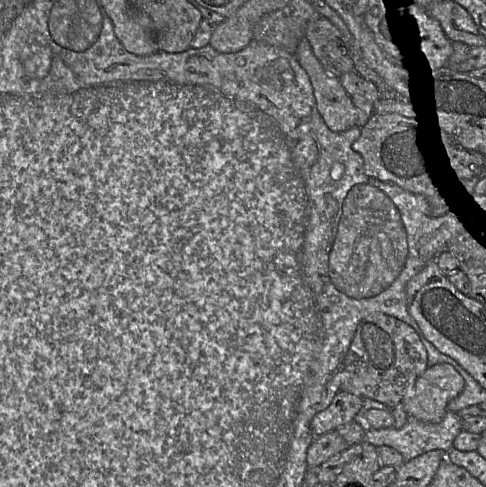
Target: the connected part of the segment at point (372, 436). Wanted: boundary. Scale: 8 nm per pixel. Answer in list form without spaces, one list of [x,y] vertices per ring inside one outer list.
[[[447,409],[439,423],[425,423],[408,415],[403,427],[370,429],[366,431],[364,441],[376,447],[392,447],[401,453],[405,461],[409,461],[433,450],[447,453],[461,431],[462,419],[458,413]]]

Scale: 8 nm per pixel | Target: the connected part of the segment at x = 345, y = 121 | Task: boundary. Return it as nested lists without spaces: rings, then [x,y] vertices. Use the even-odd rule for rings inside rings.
[[[305,37],[299,42],[295,56],[309,76],[317,109],[327,127],[333,132],[343,132],[357,126],[358,112],[351,96],[339,78],[323,68]]]

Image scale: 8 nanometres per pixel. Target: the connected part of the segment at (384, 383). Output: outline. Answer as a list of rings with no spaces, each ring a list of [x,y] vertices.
[[[373,313],[356,329],[340,374],[340,391],[377,400],[390,408],[404,400],[427,368],[427,350],[414,328],[393,316]]]

